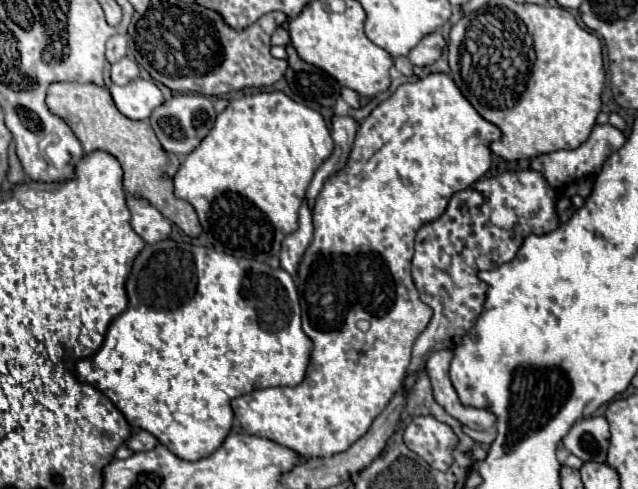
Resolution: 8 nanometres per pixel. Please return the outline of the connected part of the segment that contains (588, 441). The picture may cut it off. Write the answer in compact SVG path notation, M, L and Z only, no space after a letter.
M596 416L576 422L566 438L562 438L562 446L582 462L606 462L608 440L608 422L604 416Z

